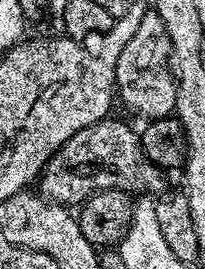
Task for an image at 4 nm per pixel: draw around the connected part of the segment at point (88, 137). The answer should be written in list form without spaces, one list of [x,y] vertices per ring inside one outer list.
[[[107,116],[103,118],[102,121],[92,124],[90,127],[80,129],[80,132],[72,136],[70,140],[64,143],[61,150],[54,155],[53,161],[50,162],[48,166],[48,170],[49,172],[51,171],[50,179],[48,179],[46,182],[47,188],[50,189],[50,191],[48,191],[48,194],[49,197],[53,199],[53,201],[59,204],[71,204],[70,202],[74,202],[73,204],[81,203],[83,199],[87,197],[88,194],[88,189],[86,190],[86,186],[94,186],[90,188],[101,188],[104,190],[124,190],[127,192],[135,192],[134,190],[142,190],[138,192],[145,192],[147,195],[150,196],[161,195],[163,193],[163,191],[161,192],[161,190],[164,189],[166,186],[165,180],[162,179],[163,171],[159,169],[159,167],[155,166],[154,163],[146,157],[146,151],[142,148],[142,139],[140,137],[139,131],[137,129],[134,131],[133,128],[130,127],[129,124],[126,122],[117,122],[117,120],[114,119],[114,116]]]

